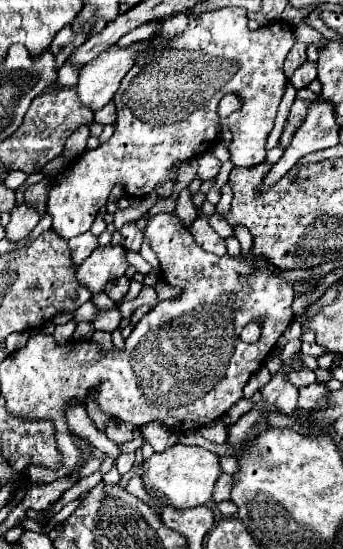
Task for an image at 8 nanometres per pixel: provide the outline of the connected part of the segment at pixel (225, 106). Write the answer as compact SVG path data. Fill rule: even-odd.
M226 94L224 98L222 98L222 102L220 102L220 108L218 108L218 114L224 118L224 116L228 116L230 112L234 112L234 110L238 110L242 106L242 102L240 102L240 98L238 98L238 94Z

